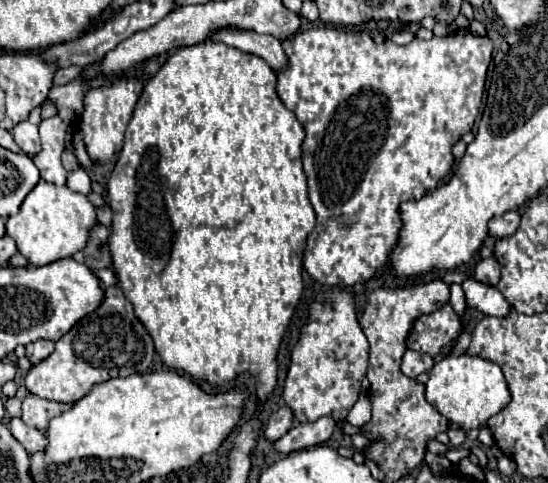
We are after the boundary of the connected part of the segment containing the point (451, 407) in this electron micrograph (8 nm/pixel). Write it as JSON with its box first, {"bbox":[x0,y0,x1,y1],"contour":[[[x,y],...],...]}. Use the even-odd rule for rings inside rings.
{"bbox":[426,354,510,430],"contour":[[[460,354],[446,356],[434,364],[426,382],[426,400],[462,430],[472,430],[480,428],[490,416],[498,414],[510,402],[510,392],[502,370],[494,362]]]}

